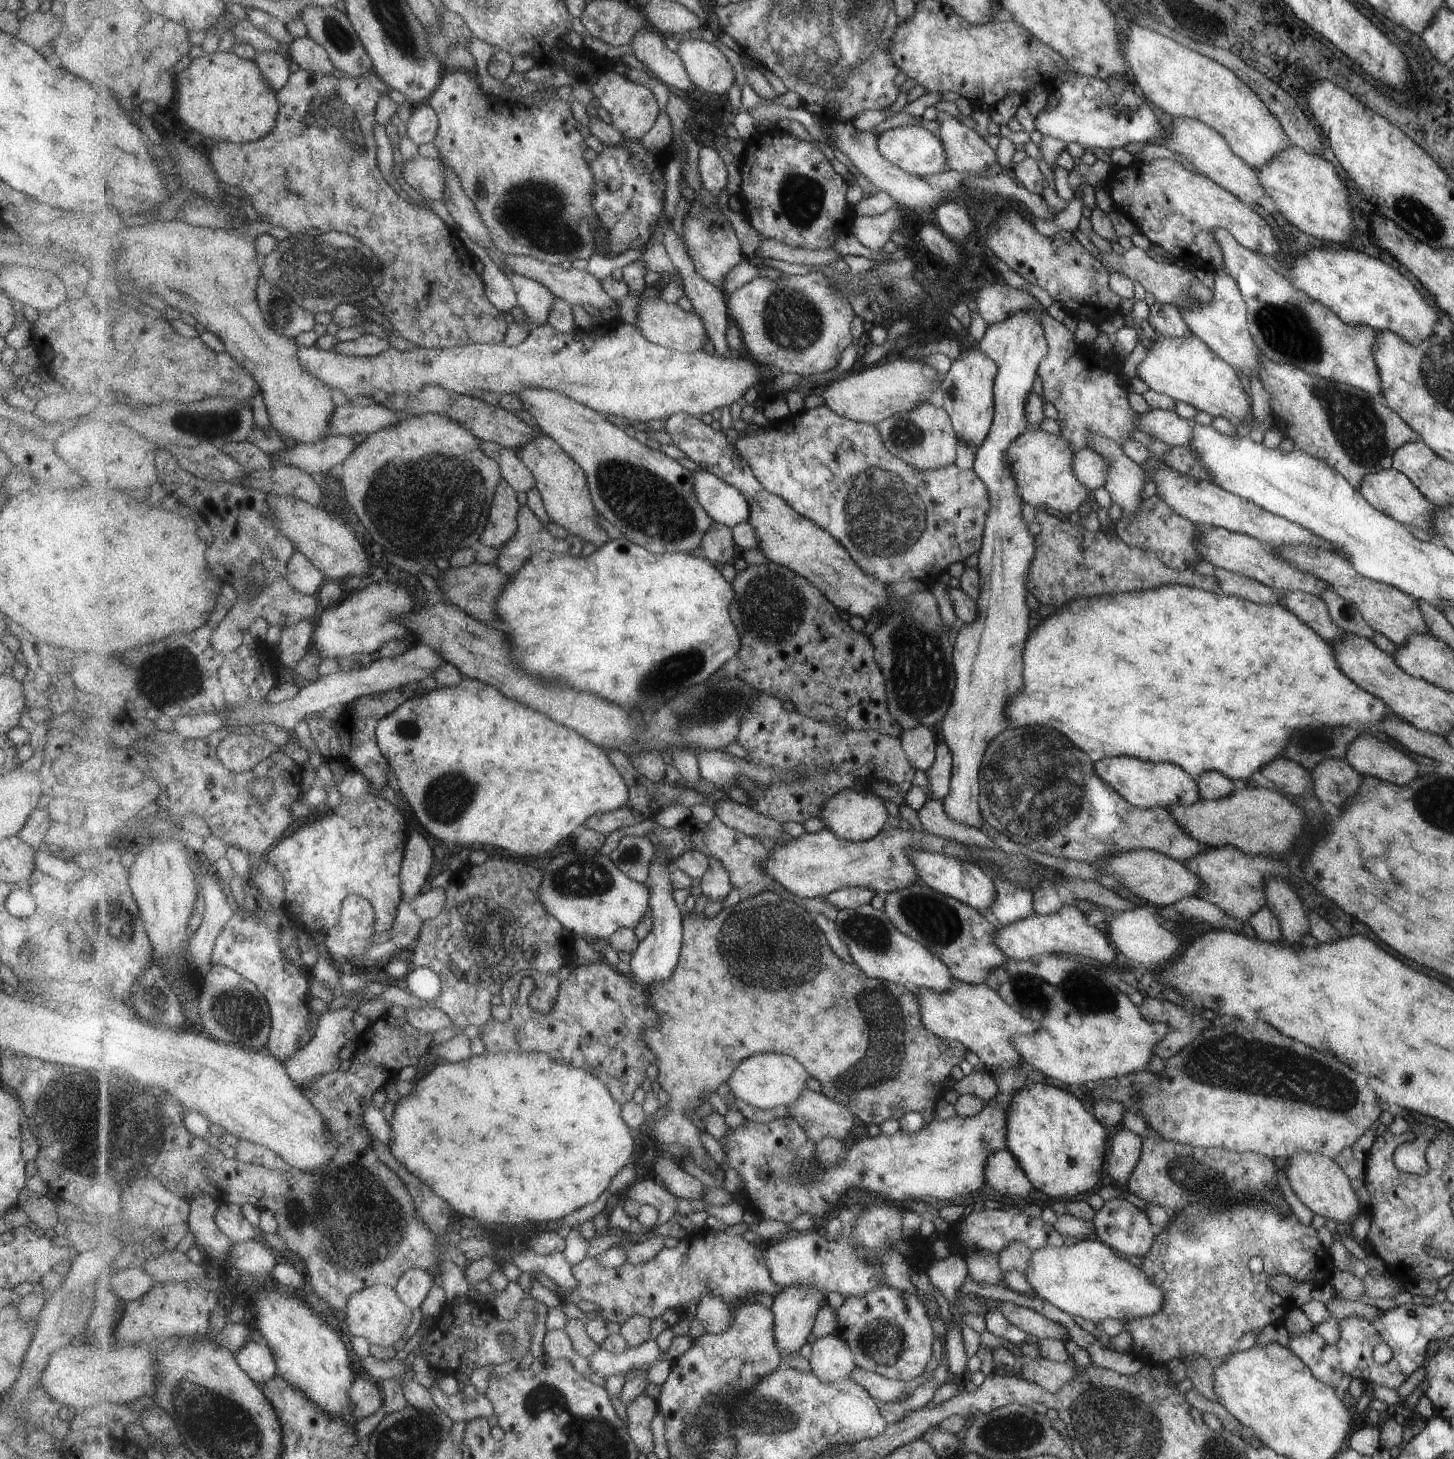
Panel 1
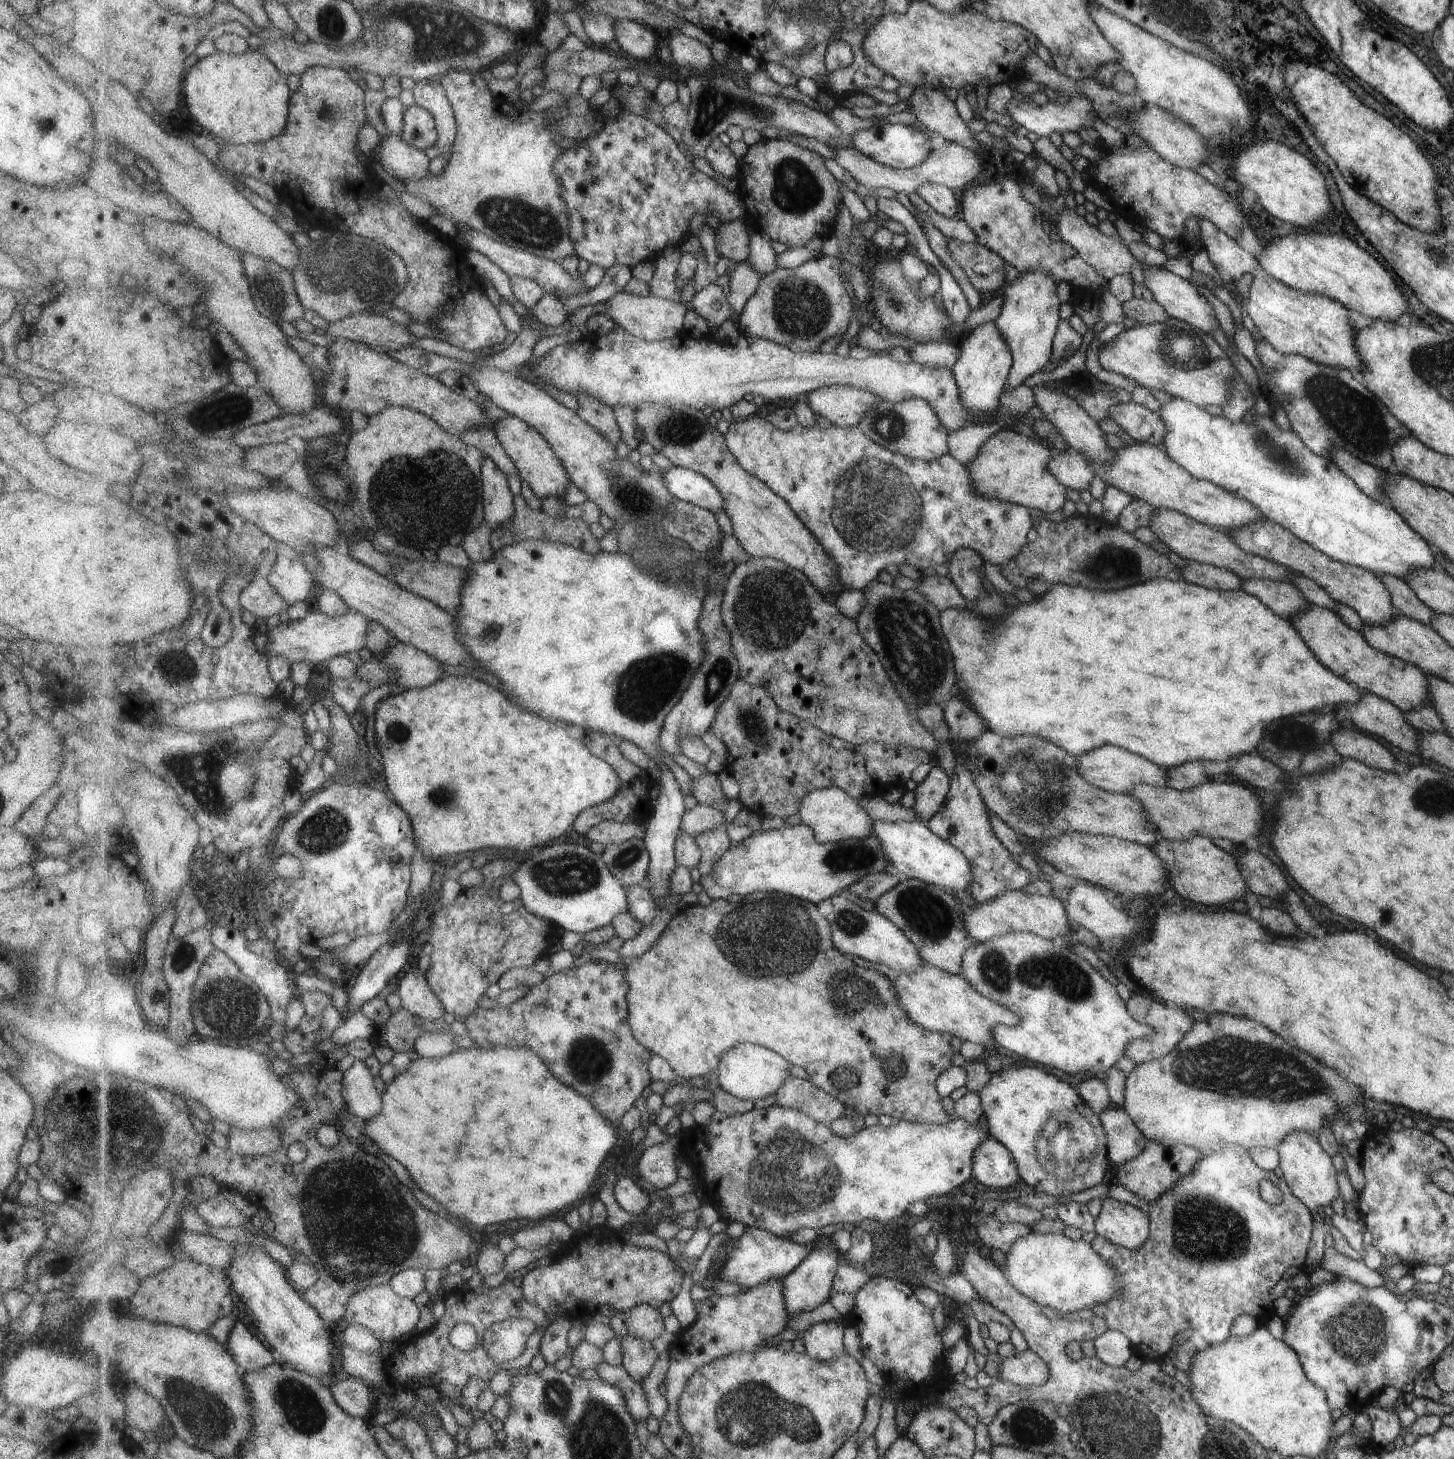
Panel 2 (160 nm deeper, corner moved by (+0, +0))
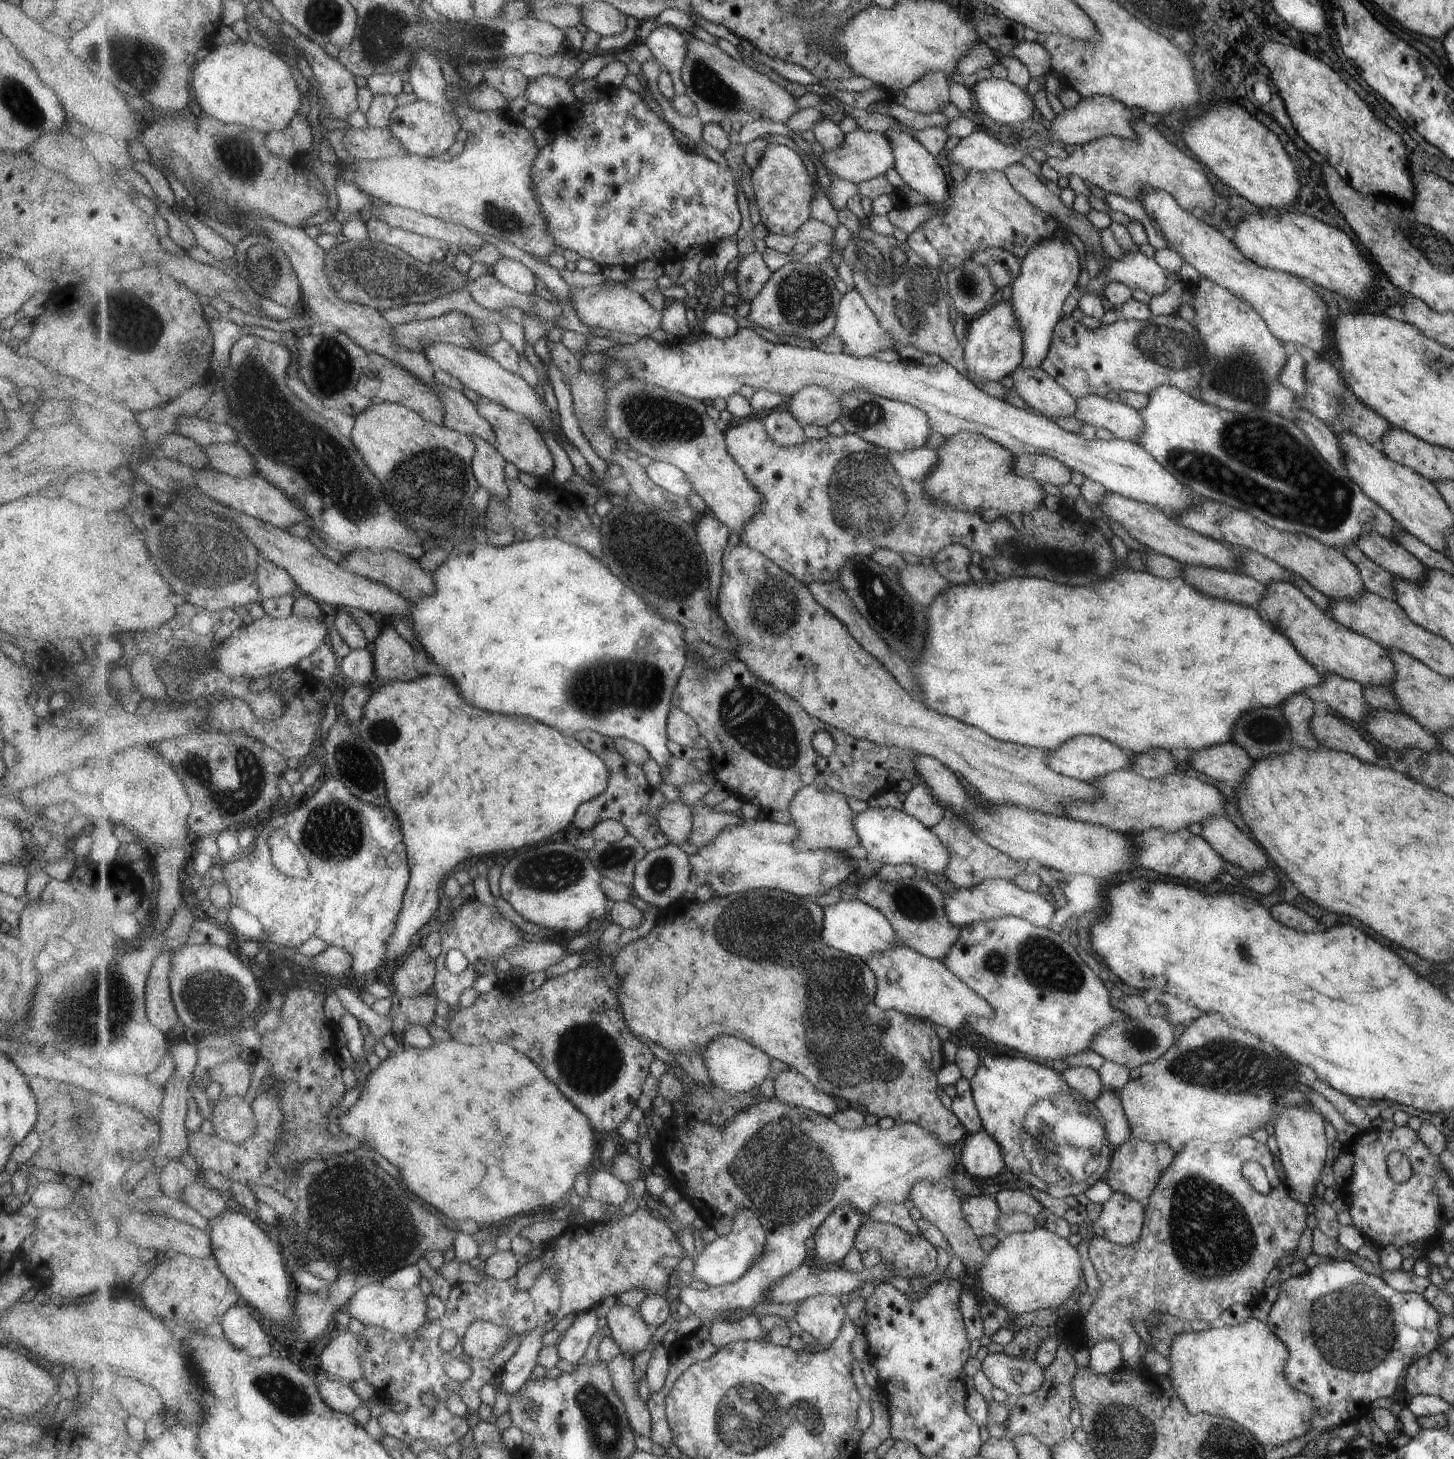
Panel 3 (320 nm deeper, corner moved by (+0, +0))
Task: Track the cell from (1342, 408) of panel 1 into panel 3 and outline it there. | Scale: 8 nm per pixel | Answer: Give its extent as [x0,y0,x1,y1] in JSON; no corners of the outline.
[1295,357,1391,449]

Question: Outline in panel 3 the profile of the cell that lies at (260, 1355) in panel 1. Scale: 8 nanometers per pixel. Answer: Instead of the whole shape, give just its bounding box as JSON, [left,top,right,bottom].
[222,1304,271,1357]

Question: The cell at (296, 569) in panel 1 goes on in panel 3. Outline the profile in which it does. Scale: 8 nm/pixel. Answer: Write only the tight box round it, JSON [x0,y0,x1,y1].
[258,557,295,599]

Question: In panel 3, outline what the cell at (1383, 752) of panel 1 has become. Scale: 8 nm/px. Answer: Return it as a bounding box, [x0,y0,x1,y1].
[1308,714,1377,763]

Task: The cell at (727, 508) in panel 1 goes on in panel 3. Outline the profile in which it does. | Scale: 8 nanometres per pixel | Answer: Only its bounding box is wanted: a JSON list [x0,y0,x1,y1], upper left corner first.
[647,461,694,497]

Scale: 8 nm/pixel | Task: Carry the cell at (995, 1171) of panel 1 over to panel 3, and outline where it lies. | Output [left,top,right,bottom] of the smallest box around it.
[959,1130,1005,1180]

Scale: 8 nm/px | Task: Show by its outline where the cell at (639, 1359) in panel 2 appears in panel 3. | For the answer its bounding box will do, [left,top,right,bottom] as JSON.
[606,1302,653,1356]

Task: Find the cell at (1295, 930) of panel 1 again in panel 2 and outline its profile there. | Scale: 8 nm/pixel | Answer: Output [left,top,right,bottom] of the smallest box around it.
[1233,849,1287,900]

